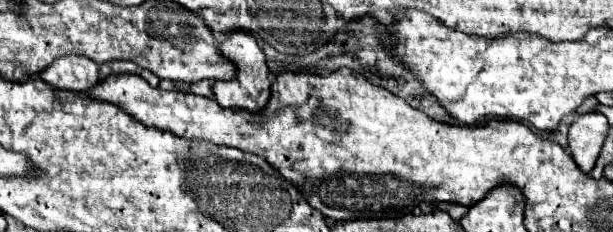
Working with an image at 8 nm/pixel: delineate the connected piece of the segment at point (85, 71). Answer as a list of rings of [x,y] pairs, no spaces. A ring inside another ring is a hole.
[[[59,57],[39,73],[39,79],[59,89],[87,91],[99,81],[99,65],[87,57]]]

